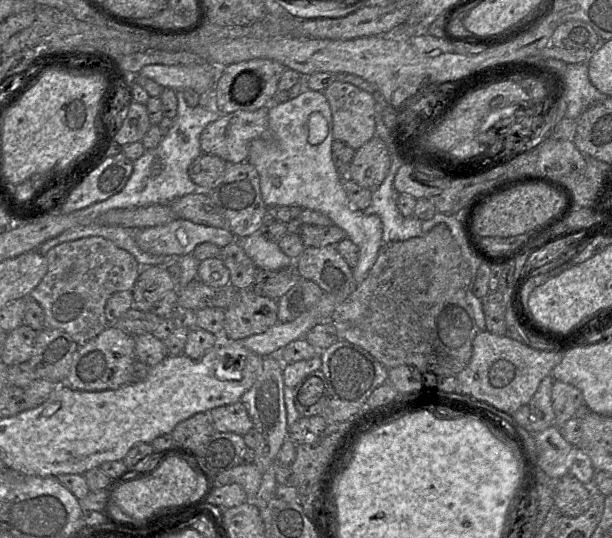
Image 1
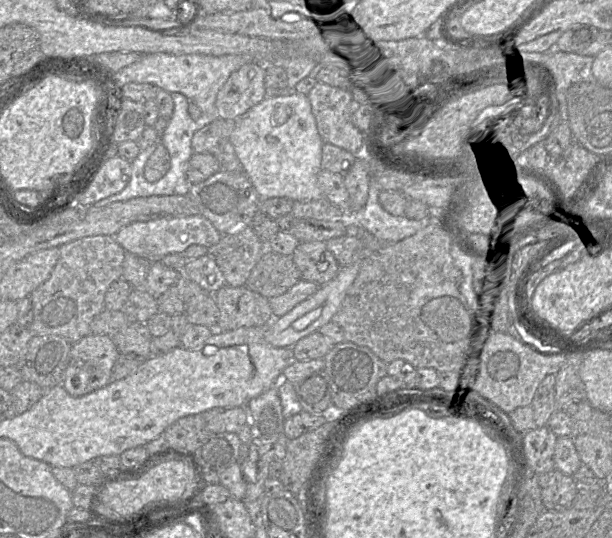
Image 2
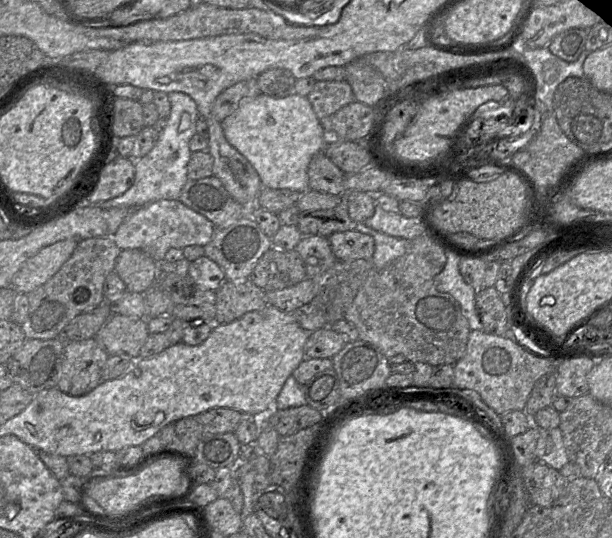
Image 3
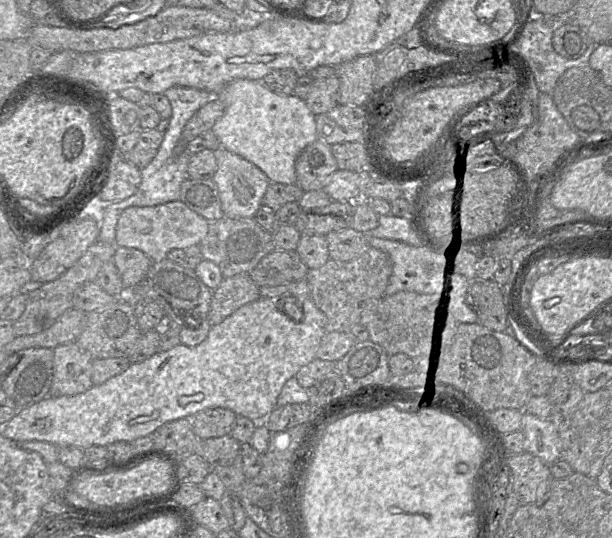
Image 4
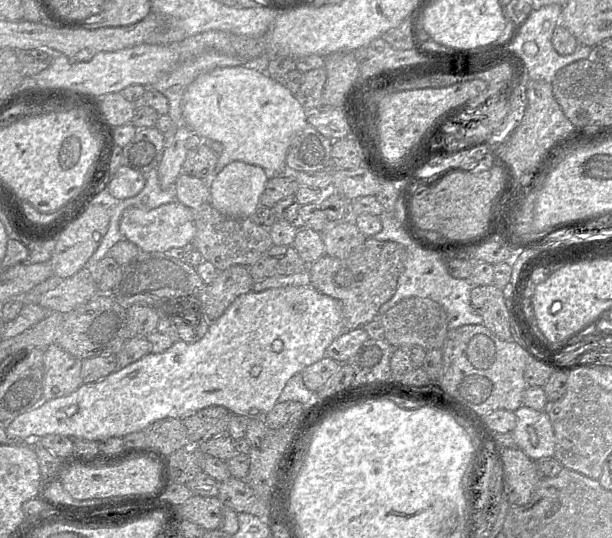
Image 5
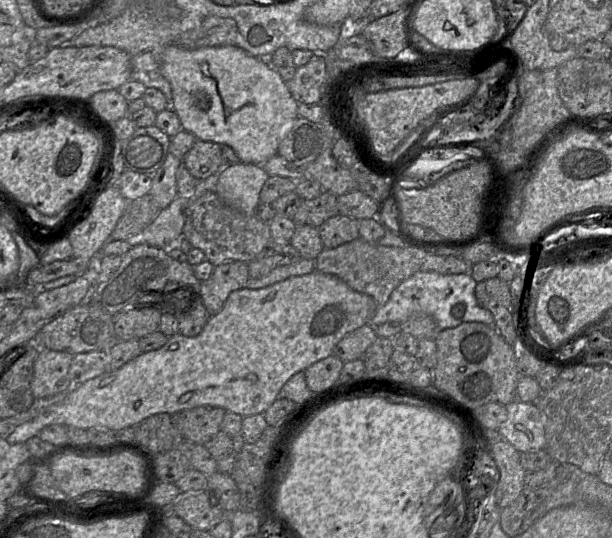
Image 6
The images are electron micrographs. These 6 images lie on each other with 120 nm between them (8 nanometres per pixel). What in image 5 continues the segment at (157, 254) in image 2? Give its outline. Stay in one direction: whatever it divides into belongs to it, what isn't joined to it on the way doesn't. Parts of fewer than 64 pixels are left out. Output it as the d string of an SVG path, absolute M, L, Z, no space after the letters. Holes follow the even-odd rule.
M178 200L151 210L129 206L121 215L119 228L124 239L133 242L145 252L166 252L171 248L183 248L193 240L196 233L192 208Z

